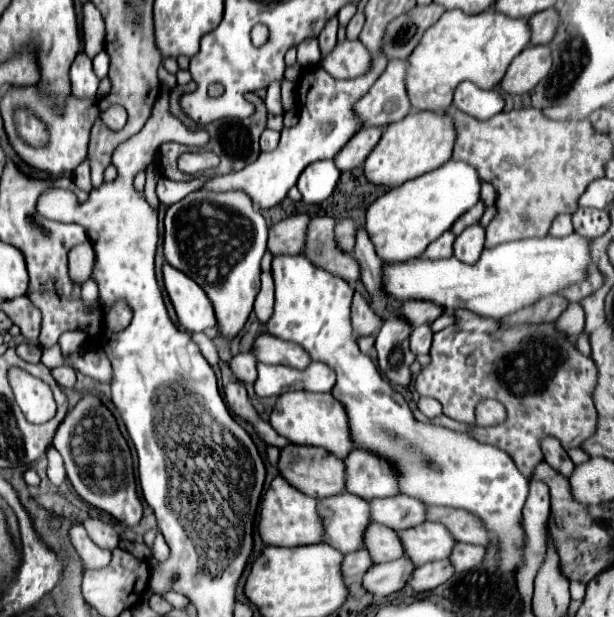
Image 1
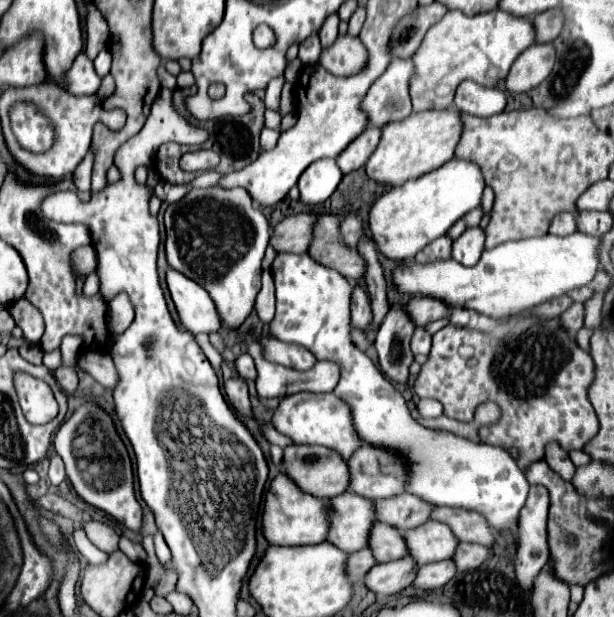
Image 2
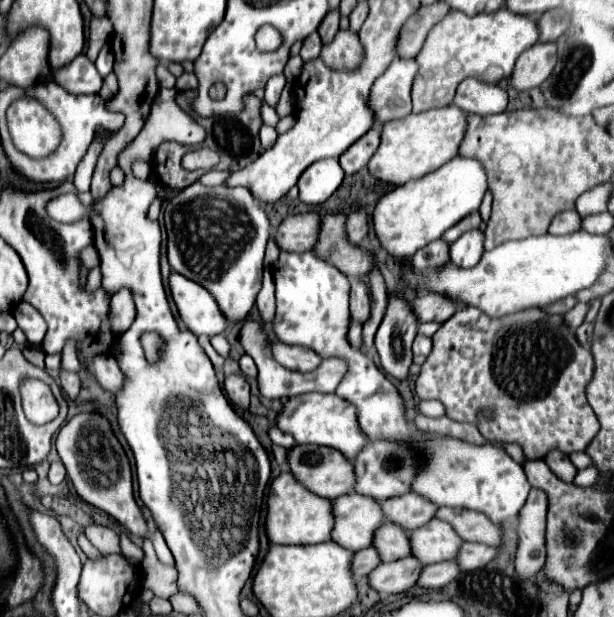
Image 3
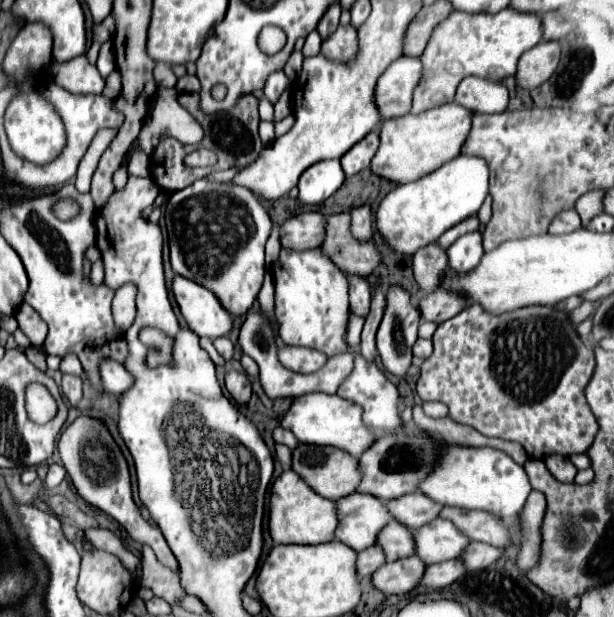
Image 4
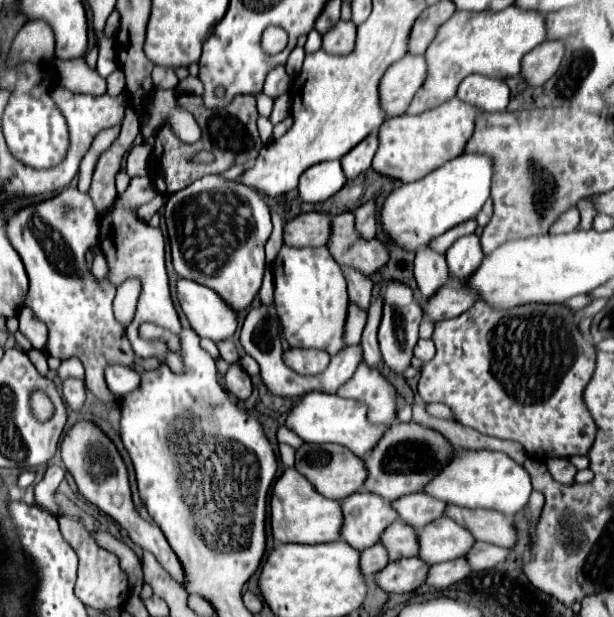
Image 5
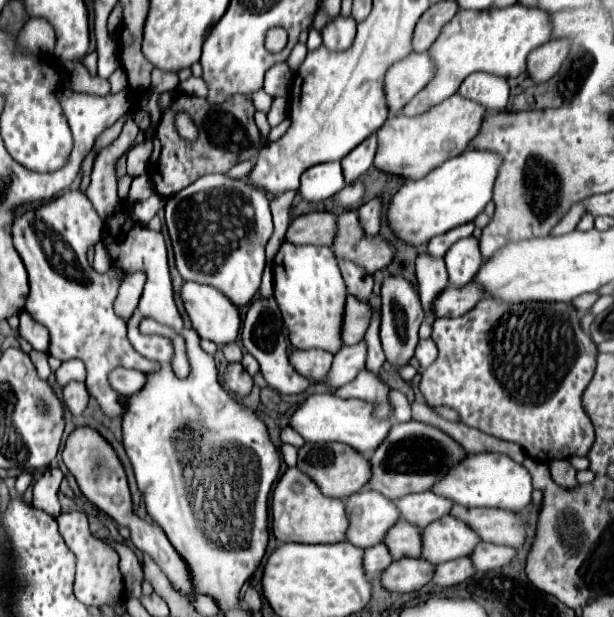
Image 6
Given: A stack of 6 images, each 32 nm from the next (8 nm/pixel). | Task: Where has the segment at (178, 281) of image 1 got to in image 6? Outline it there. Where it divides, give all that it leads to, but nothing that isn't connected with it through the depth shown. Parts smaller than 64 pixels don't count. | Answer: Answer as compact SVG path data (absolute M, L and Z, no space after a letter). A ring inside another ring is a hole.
M184 282L182 286L182 298L184 298L184 308L192 320L192 328L198 332L200 338L212 340L218 346L234 344L240 334L240 312L238 306L232 304L218 288L208 286L208 284L196 284L196 282Z

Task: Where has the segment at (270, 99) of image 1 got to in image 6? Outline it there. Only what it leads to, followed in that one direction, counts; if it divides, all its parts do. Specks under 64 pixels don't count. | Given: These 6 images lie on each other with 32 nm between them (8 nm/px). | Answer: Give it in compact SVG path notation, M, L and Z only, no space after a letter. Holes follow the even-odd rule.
M276 62L276 64L266 72L264 90L266 90L272 98L286 96L286 94L288 94L288 88L290 88L290 82L292 82L292 72L290 72L288 62Z

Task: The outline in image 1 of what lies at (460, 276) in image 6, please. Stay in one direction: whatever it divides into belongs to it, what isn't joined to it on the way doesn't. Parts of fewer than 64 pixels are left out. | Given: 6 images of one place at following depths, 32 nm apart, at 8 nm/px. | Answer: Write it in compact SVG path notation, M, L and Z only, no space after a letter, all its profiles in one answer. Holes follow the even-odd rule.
M480 224L466 228L454 242L454 256L464 264L476 264L482 250L484 250L484 228Z

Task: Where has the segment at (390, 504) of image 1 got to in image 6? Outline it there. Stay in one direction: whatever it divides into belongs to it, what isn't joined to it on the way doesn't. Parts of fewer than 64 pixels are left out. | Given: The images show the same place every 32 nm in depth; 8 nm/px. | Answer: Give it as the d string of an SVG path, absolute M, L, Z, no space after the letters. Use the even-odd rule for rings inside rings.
M430 490L414 494L414 496L404 496L404 498L396 500L396 504L398 504L404 520L412 520L412 524L420 524L422 528L426 528L434 520L440 520L442 516L446 516L454 506L452 500L438 496Z

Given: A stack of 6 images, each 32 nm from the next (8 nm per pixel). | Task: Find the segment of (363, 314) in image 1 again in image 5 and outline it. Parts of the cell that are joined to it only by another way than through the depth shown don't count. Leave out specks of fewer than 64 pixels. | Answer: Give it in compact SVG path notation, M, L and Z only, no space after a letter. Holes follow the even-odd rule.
M342 266L342 274L344 274L346 284L348 284L350 300L356 300L356 304L360 304L362 308L368 308L370 296L372 296L370 276L364 276L360 270L356 270L352 266Z

